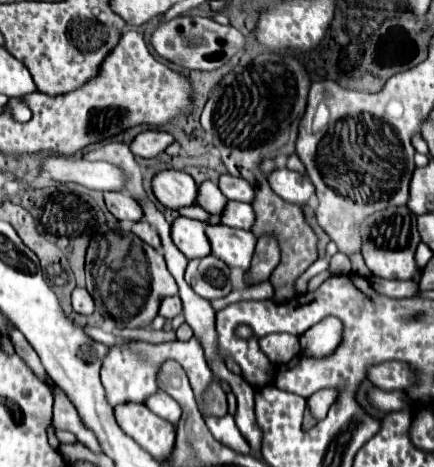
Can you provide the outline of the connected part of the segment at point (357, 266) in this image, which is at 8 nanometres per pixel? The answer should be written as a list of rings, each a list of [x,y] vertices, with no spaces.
[[[350,255],[350,261],[352,261],[352,273],[358,273],[358,275],[362,275],[362,277],[366,277],[366,279],[372,277],[370,269],[364,265],[362,255]]]

